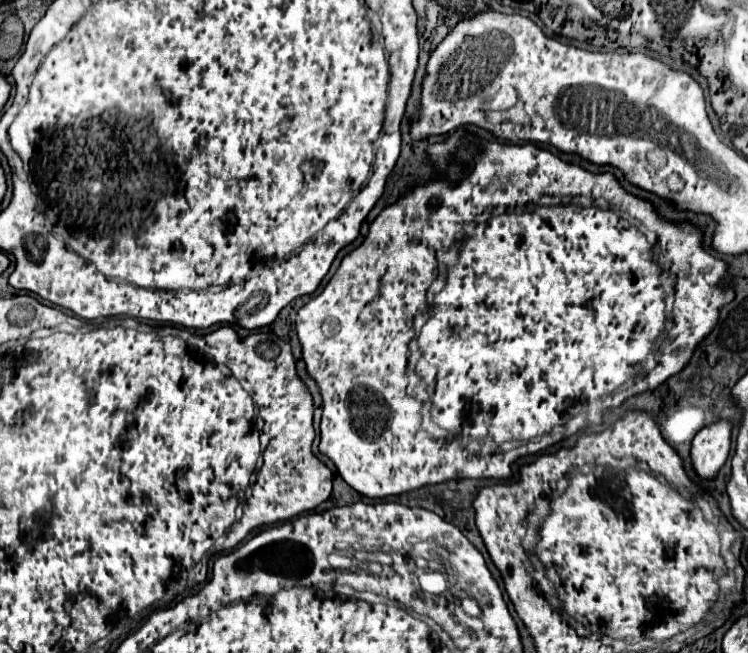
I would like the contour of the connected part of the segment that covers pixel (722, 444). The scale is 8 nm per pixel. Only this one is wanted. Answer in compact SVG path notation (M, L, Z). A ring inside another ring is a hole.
M718 420L704 426L692 442L692 466L700 478L710 480L724 466L730 452L732 422Z

